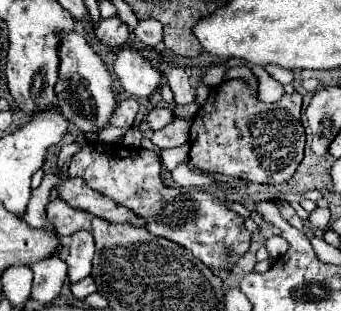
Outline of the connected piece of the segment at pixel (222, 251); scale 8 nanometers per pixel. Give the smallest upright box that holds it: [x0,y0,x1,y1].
[69,142,251,270]

